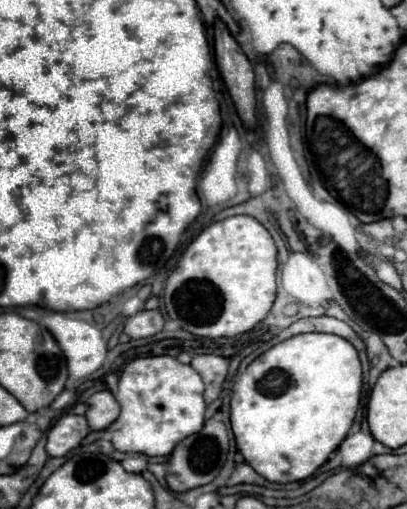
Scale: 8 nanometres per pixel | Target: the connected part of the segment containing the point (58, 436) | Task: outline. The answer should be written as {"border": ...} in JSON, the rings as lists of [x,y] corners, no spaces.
{"border":[[[63,415],[47,435],[47,453],[51,457],[63,457],[75,449],[89,433],[87,419],[83,415]]]}

